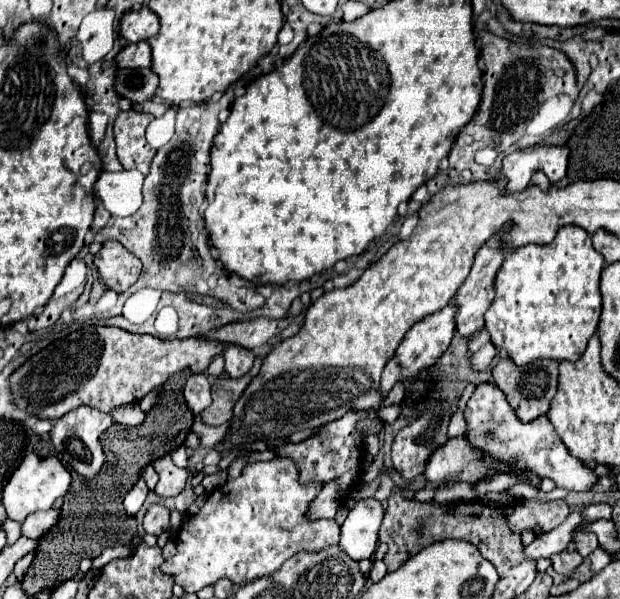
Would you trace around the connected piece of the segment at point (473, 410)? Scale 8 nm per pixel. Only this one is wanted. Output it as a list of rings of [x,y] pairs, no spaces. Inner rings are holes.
[[[485,382],[479,384],[467,402],[465,408],[465,422],[467,422],[467,442],[485,456],[493,456],[509,466],[519,466],[523,472],[533,472],[539,478],[551,478],[557,488],[565,490],[589,490],[589,486],[597,480],[595,472],[587,468],[579,458],[571,456],[565,444],[559,440],[553,424],[547,416],[539,416],[531,422],[521,422],[511,404],[507,402],[505,392],[499,386]],[[485,430],[493,430],[493,438],[485,440]]]

